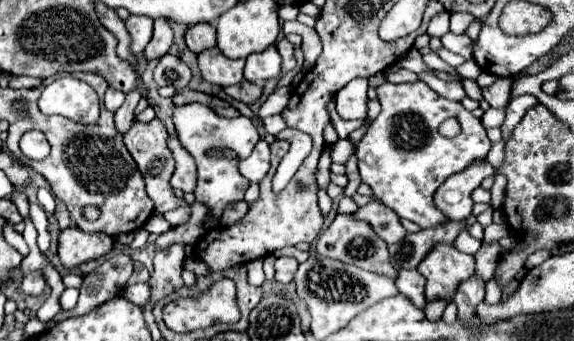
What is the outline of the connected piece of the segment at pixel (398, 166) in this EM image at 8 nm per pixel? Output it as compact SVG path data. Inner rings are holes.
M425 82L381 84L377 88L377 98L381 102L381 114L373 120L357 146L361 180L401 218L421 228L443 226L449 218L435 206L433 194L451 174L487 160L491 142L481 120L459 102L451 102L433 92ZM451 116L457 116L461 132L455 138L445 138L439 134L439 126Z

